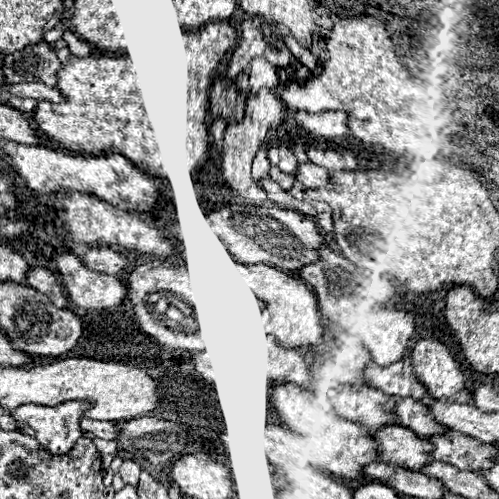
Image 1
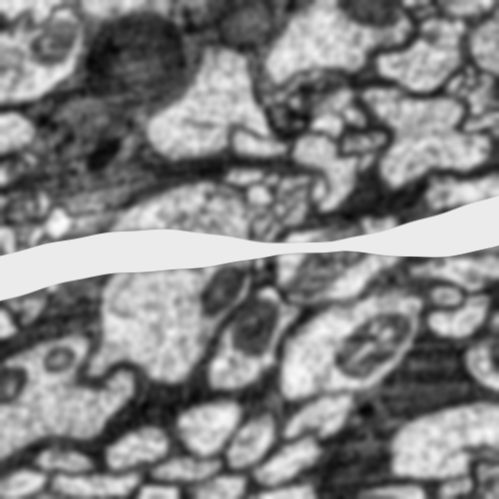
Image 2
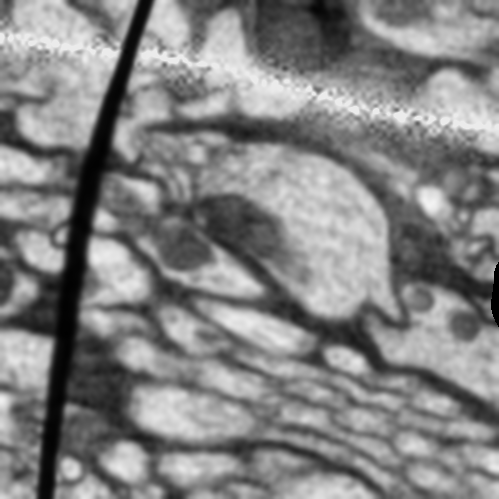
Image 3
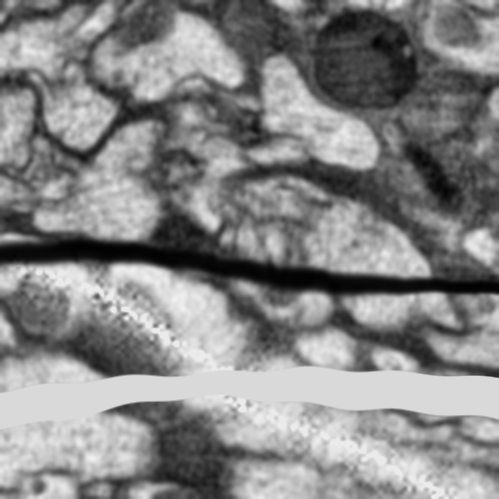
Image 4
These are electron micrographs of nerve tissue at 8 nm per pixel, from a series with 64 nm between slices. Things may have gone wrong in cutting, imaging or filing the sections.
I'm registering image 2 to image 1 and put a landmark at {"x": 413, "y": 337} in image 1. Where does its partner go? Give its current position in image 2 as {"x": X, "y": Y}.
{"x": 167, "y": 431}

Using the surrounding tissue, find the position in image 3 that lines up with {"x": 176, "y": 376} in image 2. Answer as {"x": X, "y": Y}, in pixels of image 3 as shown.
{"x": 321, "y": 308}

